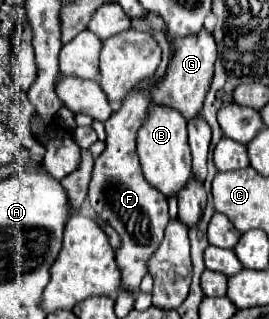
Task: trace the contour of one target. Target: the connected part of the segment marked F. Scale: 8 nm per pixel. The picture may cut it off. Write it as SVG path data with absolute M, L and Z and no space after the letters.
M131 90L131 94L123 100L123 106L119 108L119 112L105 122L107 146L101 152L101 156L95 160L93 178L91 178L89 196L87 196L95 214L101 216L109 226L113 226L115 232L121 236L121 246L115 250L115 262L121 270L121 290L127 290L133 294L139 292L139 284L143 276L147 274L149 258L159 248L165 226L169 222L167 198L145 180L141 164L139 164L139 156L135 150L135 136L137 136L139 124L143 122L143 116L147 114L149 102L151 98L147 92Z

